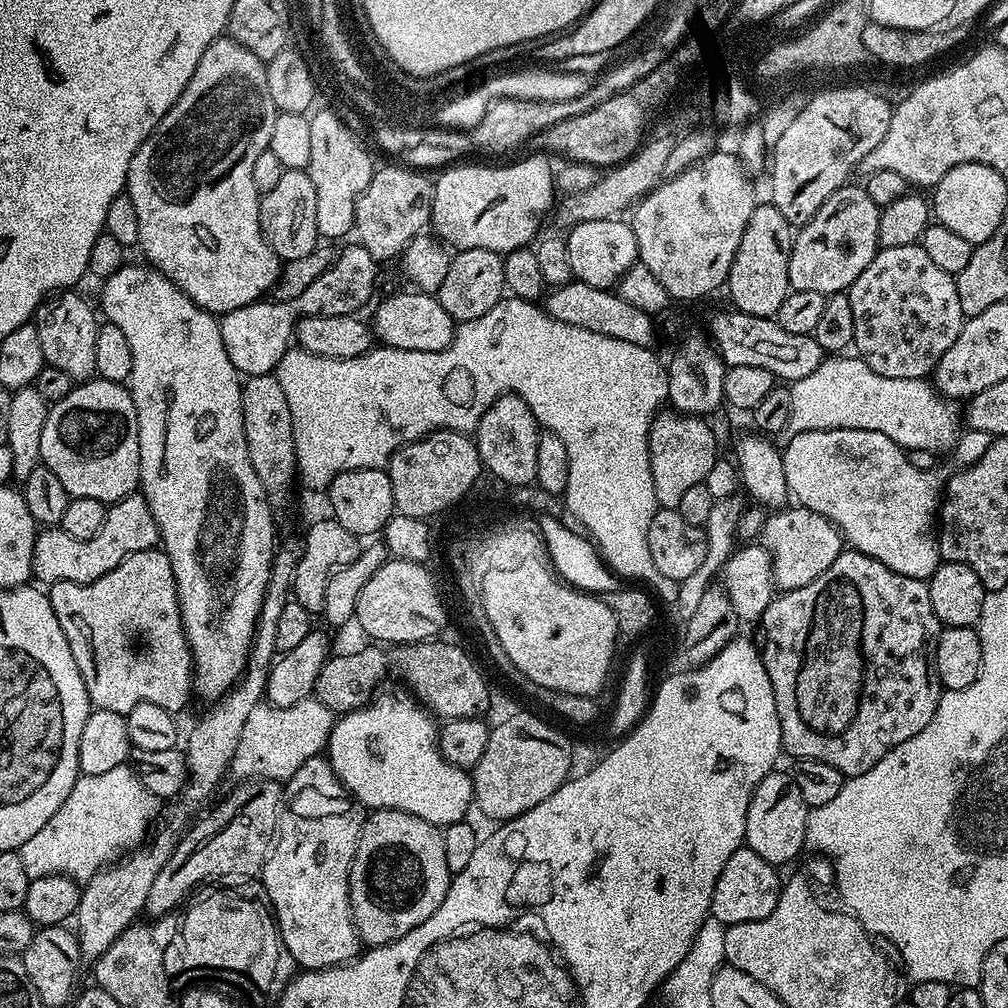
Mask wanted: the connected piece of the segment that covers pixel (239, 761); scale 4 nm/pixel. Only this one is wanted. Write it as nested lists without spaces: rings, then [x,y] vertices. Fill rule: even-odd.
[[[309,698],[294,702],[294,706],[276,708],[273,704],[261,702],[250,710],[246,726],[242,728],[242,738],[238,738],[238,750],[230,769],[233,781],[274,780],[287,782],[310,758],[321,755],[327,749],[332,733],[334,713],[321,700]]]

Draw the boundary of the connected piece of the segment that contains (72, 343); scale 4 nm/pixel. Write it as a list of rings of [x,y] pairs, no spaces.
[[[61,290],[49,296],[36,308],[34,323],[38,338],[42,342],[45,365],[70,374],[73,382],[83,382],[96,376],[94,338],[98,327],[98,312],[93,305],[92,308],[76,290]]]

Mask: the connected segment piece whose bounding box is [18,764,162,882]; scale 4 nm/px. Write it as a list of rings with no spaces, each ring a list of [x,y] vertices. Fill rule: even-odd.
[[[128,764],[114,766],[114,770],[105,770],[102,774],[81,774],[66,802],[54,810],[54,818],[18,849],[22,866],[30,878],[68,876],[77,882],[86,882],[100,869],[141,847],[160,808],[160,799],[142,786]]]

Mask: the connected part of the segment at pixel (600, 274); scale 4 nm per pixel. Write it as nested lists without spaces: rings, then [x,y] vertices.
[[[627,219],[595,220],[575,224],[566,232],[566,251],[570,253],[570,270],[573,277],[586,286],[615,289],[616,283],[638,263],[638,242]]]

